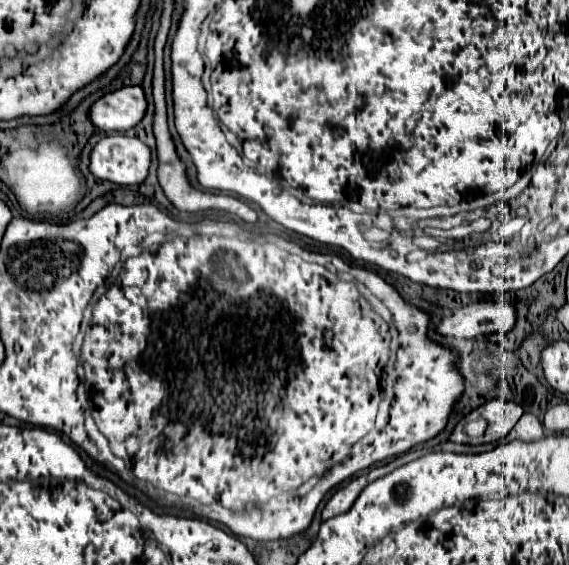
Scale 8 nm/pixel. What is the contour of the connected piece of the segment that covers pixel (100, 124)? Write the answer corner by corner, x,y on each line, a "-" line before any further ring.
139,85
121,87
105,93
89,107
89,121
101,131
127,131
141,121
145,109
147,103

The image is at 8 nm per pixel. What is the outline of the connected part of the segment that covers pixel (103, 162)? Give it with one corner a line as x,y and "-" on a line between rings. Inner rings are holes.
123,133
103,137
89,155
89,171
101,181
117,185
141,183
147,177
149,163
149,147

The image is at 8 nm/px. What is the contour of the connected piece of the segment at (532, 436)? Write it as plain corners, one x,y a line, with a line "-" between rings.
525,413
517,421
517,425
515,425
513,431
515,431
515,437
519,441
537,441
537,439
541,439
545,435
541,421
535,415
531,415
531,413

